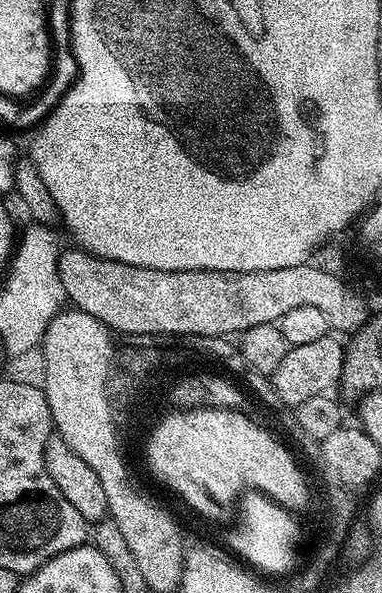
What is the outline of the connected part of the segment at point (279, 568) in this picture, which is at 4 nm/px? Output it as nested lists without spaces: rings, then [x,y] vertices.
[[[249,491],[245,493],[238,503],[238,516],[234,524],[229,526],[226,541],[229,547],[237,554],[243,562],[259,572],[266,572],[272,575],[291,574],[296,568],[296,551],[300,541],[300,525],[296,521],[297,517],[291,510],[284,509],[276,501],[272,501],[263,493]]]

